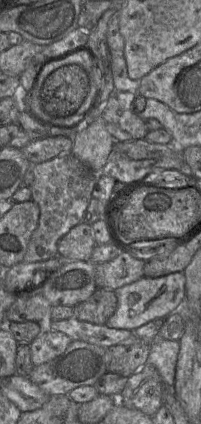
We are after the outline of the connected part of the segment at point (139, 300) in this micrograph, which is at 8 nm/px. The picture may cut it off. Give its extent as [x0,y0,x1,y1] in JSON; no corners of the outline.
[106,272,185,330]

